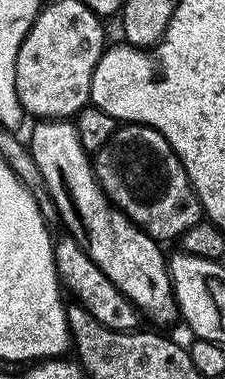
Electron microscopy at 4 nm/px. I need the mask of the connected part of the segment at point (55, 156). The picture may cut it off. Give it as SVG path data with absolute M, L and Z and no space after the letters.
M43 119L36 125L39 126L32 131L31 141L29 137L29 148L37 167L41 167L43 182L59 212L58 220L60 222L63 221L63 225L67 229L71 229L76 225L83 232L83 237L81 236L82 248L87 256L93 259L93 263L97 263L97 267L101 267L101 271L105 271L105 275L109 275L113 287L117 287L117 291L124 293L137 306L140 314L147 316L148 313L153 324L161 324L163 317L170 315L171 309L173 313L173 292L171 275L168 269L168 258L165 253L163 255L162 251L159 250L162 249L160 242L148 235L143 229L137 228L103 194L103 188L101 188L99 180L95 177L92 158L87 150L84 149L79 133L70 120Z

